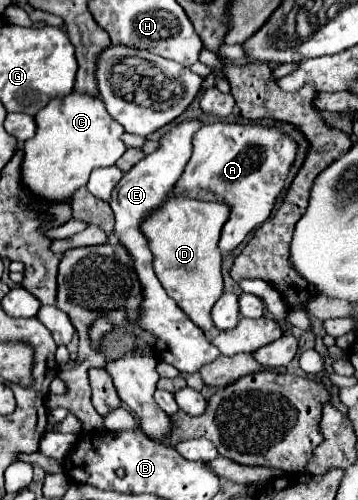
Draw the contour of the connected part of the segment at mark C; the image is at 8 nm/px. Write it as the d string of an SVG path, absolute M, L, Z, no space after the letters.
M68 94L64 98L52 100L46 108L36 114L36 136L24 142L24 160L22 160L22 182L26 182L26 190L36 194L36 198L46 198L46 202L72 202L74 192L80 186L86 186L88 176L94 168L114 166L116 160L126 152L122 142L124 128L110 118L100 98L92 98L86 94Z

